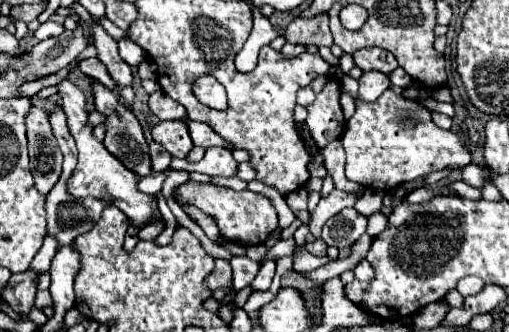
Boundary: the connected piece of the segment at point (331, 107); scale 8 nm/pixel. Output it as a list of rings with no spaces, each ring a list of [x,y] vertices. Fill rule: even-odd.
[[[329,80],[323,92],[317,94],[317,100],[307,106],[307,128],[317,148],[325,148],[329,142],[337,140],[345,130],[345,118],[339,104],[341,88],[337,80]]]

